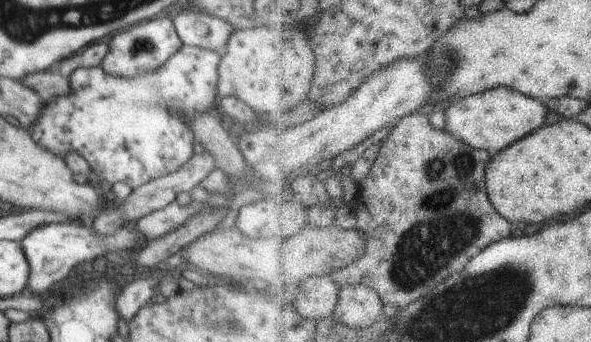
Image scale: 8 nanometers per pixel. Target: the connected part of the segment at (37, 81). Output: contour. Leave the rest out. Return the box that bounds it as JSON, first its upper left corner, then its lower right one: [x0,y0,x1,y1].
[18,68,72,103]

